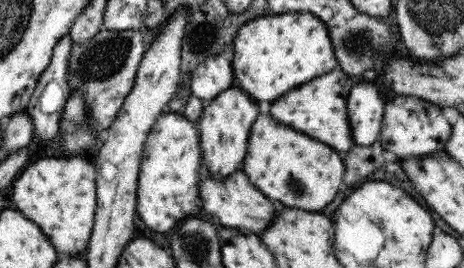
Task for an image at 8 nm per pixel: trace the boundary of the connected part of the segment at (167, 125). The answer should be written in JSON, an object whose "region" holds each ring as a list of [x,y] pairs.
{"region":[[[177,112],[160,114],[144,142],[140,165],[137,214],[150,230],[172,232],[182,220],[191,217],[200,201],[198,180],[203,164],[196,123]]]}

